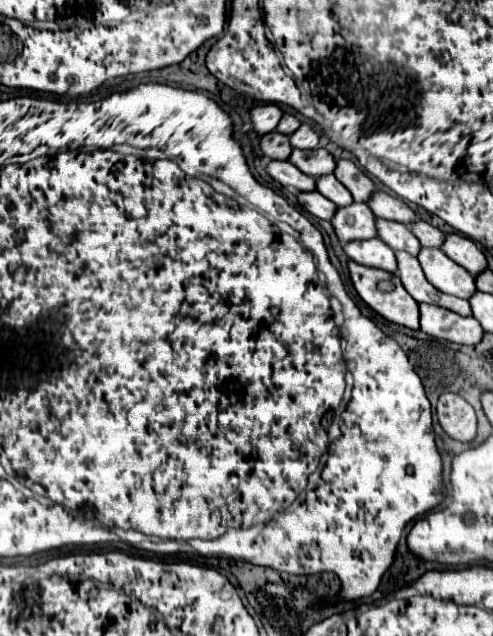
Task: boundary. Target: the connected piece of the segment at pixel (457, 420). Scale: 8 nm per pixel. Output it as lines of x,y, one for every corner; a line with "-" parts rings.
442,394
436,406
436,414
442,430
450,438
458,442
472,442
476,438
476,414
462,396

